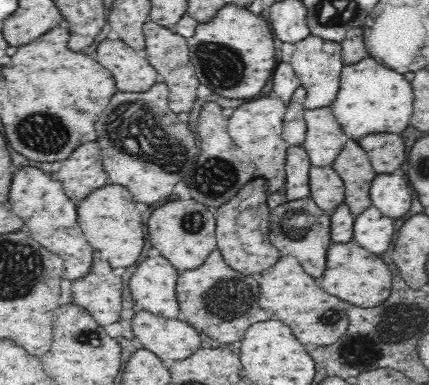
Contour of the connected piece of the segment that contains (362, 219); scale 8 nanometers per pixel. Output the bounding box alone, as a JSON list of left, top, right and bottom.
[353,205,394,254]

